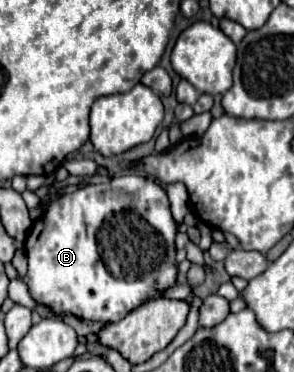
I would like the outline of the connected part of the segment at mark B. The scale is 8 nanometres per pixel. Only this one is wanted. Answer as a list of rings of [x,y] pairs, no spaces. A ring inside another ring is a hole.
[[[123,175],[123,177],[115,177],[113,181],[103,183],[103,185],[87,185],[87,187],[81,187],[81,189],[69,193],[69,195],[63,195],[63,197],[51,201],[51,205],[47,207],[43,219],[35,221],[35,225],[31,227],[31,233],[29,233],[29,237],[25,241],[25,253],[29,257],[29,271],[27,271],[23,281],[29,285],[31,295],[39,303],[49,305],[53,311],[65,311],[65,313],[71,313],[71,315],[75,315],[79,319],[85,319],[85,321],[115,323],[115,321],[121,321],[129,311],[141,307],[145,301],[163,297],[165,289],[175,287],[177,273],[179,273],[179,263],[175,259],[175,235],[177,235],[177,221],[171,215],[167,193],[165,193],[165,189],[159,183],[151,181],[149,177]]]

